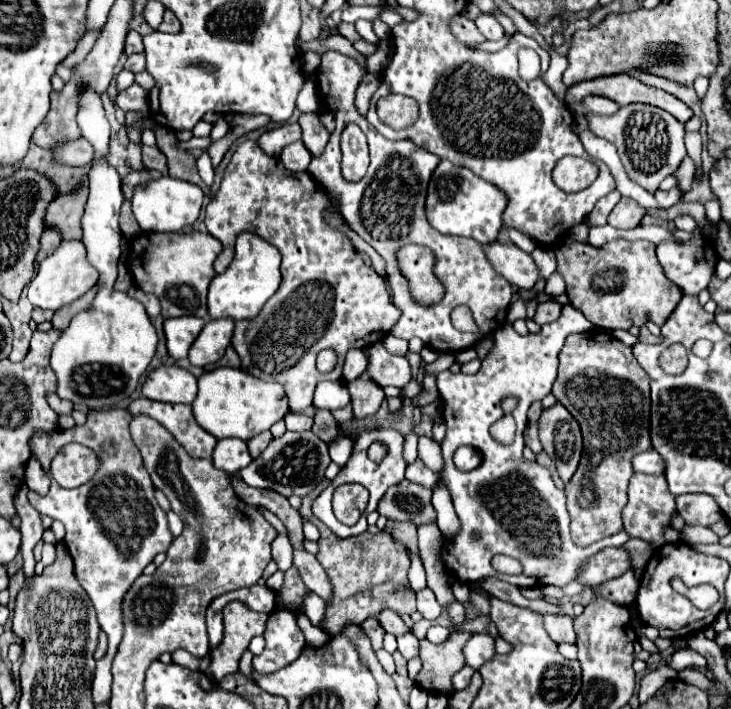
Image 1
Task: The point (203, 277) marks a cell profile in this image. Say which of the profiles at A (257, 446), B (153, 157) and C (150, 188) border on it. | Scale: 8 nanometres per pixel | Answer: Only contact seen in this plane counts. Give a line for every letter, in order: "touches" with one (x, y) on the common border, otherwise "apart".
A: apart
B: apart
C: touches (161, 231)

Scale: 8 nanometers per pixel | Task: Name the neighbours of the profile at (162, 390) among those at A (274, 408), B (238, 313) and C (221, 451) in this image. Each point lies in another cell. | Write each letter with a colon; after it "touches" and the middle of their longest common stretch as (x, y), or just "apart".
A: touches (197, 391)
B: apart
C: apart

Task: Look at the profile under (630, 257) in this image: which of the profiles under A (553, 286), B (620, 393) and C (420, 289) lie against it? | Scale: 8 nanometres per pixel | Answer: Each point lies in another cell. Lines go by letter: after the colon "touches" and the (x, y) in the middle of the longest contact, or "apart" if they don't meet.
A: touches (563, 280)
B: touches (604, 329)
C: apart

